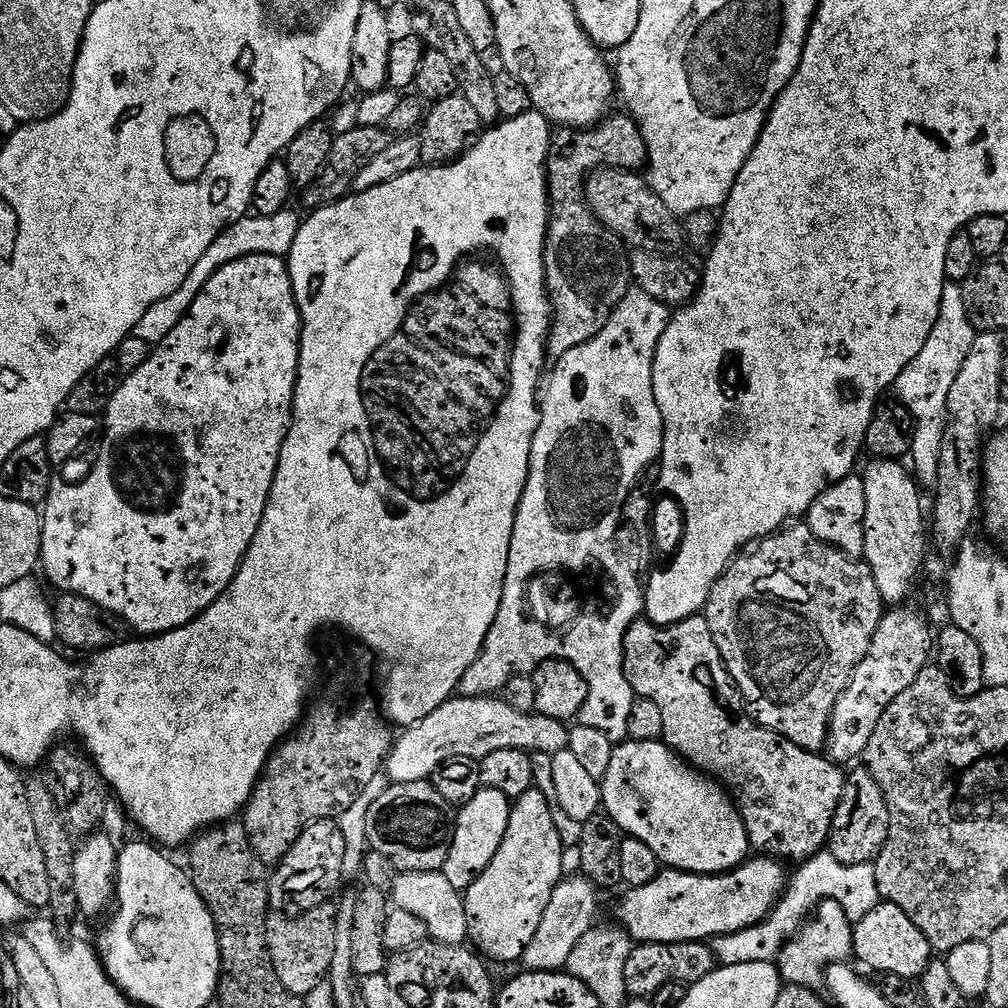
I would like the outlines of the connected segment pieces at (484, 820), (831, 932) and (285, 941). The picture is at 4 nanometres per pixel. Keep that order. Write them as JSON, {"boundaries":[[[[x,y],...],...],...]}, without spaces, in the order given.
{"boundaries":[[[[481,787],[480,792],[463,805],[461,812],[464,813],[455,817],[456,833],[442,871],[450,886],[466,890],[484,873],[486,866],[490,866],[494,854],[498,854],[502,838],[506,838],[506,826],[510,826],[512,804],[506,794]]],[[[833,900],[821,902],[811,919],[785,943],[784,949],[781,950],[778,957],[781,981],[785,985],[797,984],[803,988],[819,989],[825,983],[825,972],[829,966],[845,963],[853,955],[853,927],[853,921],[848,919],[846,910],[842,910],[838,902]]],[[[329,902],[300,916],[272,914],[268,917],[266,942],[268,953],[278,974],[278,982],[295,996],[308,997],[318,986],[322,986],[332,972],[336,960],[336,908]]]]}

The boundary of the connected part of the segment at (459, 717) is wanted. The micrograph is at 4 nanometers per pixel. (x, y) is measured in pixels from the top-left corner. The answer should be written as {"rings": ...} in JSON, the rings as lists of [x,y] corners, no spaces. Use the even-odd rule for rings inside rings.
{"rings":[[[464,694],[461,697],[461,700],[446,701],[434,710],[434,714],[426,714],[422,722],[405,727],[401,731],[404,733],[395,737],[386,761],[386,776],[392,784],[428,780],[440,769],[440,764],[450,758],[481,760],[486,754],[511,748],[529,754],[541,752],[544,758],[550,758],[567,749],[569,729],[563,720],[519,712],[504,699],[488,694]]]}

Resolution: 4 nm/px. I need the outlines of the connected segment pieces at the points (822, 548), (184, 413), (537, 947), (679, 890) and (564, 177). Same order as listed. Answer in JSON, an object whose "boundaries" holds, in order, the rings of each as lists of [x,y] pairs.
{"boundaries":[[[[796,522],[775,532],[773,536],[765,536],[755,547],[737,556],[728,565],[727,570],[721,574],[718,582],[710,590],[706,615],[710,634],[714,634],[714,642],[718,646],[721,658],[724,659],[728,673],[732,675],[732,683],[740,691],[747,711],[751,713],[756,723],[770,729],[771,732],[786,737],[790,742],[802,746],[807,752],[820,752],[828,743],[828,723],[832,717],[834,706],[838,702],[842,690],[846,690],[854,670],[862,662],[862,658],[866,658],[866,650],[870,650],[870,642],[878,630],[878,622],[883,618],[885,611],[886,605],[880,597],[878,582],[874,582],[874,574],[870,570],[870,566],[865,564],[863,559],[847,556],[844,552],[839,552],[837,548],[831,548],[829,544],[819,540],[808,529],[807,523]]],[[[254,254],[238,258],[238,262],[230,262],[230,266],[222,266],[222,270],[218,270],[196,295],[182,322],[178,322],[178,326],[166,334],[164,341],[153,347],[145,364],[123,377],[119,390],[102,417],[104,445],[100,448],[100,457],[92,473],[81,484],[56,482],[48,491],[48,499],[42,505],[44,529],[39,567],[42,572],[44,568],[43,579],[49,585],[52,583],[54,587],[61,588],[61,593],[81,596],[94,602],[102,610],[123,620],[131,631],[132,628],[136,631],[133,633],[144,638],[173,632],[198,619],[230,586],[254,534],[258,534],[258,526],[262,522],[262,514],[266,510],[266,502],[276,477],[284,439],[288,437],[288,427],[292,425],[292,399],[296,397],[299,371],[300,311],[292,289],[287,259],[270,254]]],[[[568,876],[561,879],[560,884],[551,895],[550,904],[542,914],[541,925],[534,934],[523,954],[521,963],[527,971],[532,972],[554,972],[561,971],[568,963],[570,953],[578,944],[582,935],[589,932],[595,925],[596,898],[598,890],[596,886],[584,876]]],[[[752,858],[731,872],[719,874],[664,870],[654,882],[628,888],[616,908],[615,919],[636,944],[708,942],[766,919],[786,887],[784,868],[779,860]]],[[[609,114],[595,128],[561,127],[548,145],[548,233],[544,243],[544,285],[548,288],[548,302],[552,306],[552,326],[548,329],[546,356],[555,362],[562,354],[570,354],[578,346],[590,342],[610,322],[612,312],[630,290],[629,253],[625,245],[590,210],[584,198],[584,185],[593,172],[600,168],[619,166],[627,170],[640,170],[647,165],[648,147],[640,132],[640,125],[631,115]]]]}

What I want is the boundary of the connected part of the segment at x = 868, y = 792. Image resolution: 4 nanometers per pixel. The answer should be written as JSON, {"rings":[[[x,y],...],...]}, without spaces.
{"rings":[[[860,766],[857,772],[849,771],[844,778],[842,798],[834,814],[826,850],[846,866],[872,864],[878,858],[882,846],[886,846],[889,834],[890,810],[878,782],[874,782],[867,767]]]}

